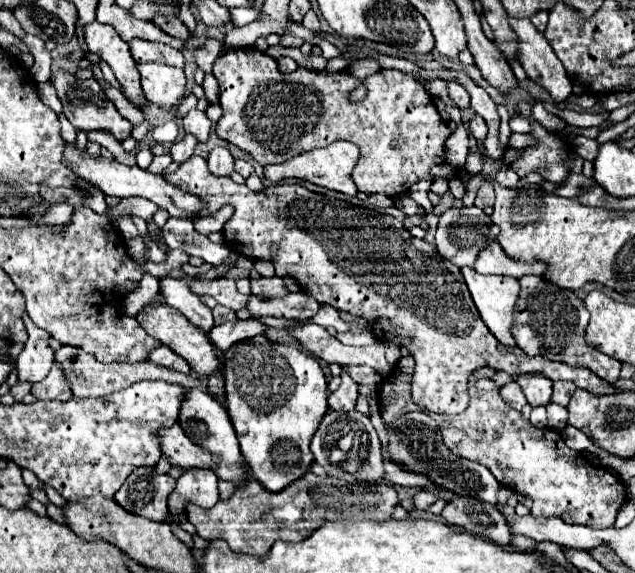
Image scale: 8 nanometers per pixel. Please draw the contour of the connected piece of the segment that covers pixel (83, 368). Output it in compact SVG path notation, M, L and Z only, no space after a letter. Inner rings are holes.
M61 347L55 351L55 363L65 371L65 379L69 379L69 387L73 391L75 397L101 397L101 395L109 395L115 391L121 391L137 381L143 379L161 379L161 381L169 381L169 383L183 383L183 387L201 387L201 381L191 377L191 375L183 375L165 367L155 367L151 361L141 361L141 363L99 363L95 361L93 355L85 353L79 347Z

